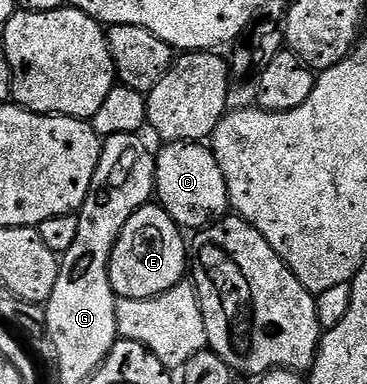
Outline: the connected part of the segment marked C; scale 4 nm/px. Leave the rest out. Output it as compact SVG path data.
M167 142L162 147L155 156L155 196L180 229L202 230L228 215L229 194L225 186L225 174L221 174L221 166L217 166L217 158L210 147L203 142Z

